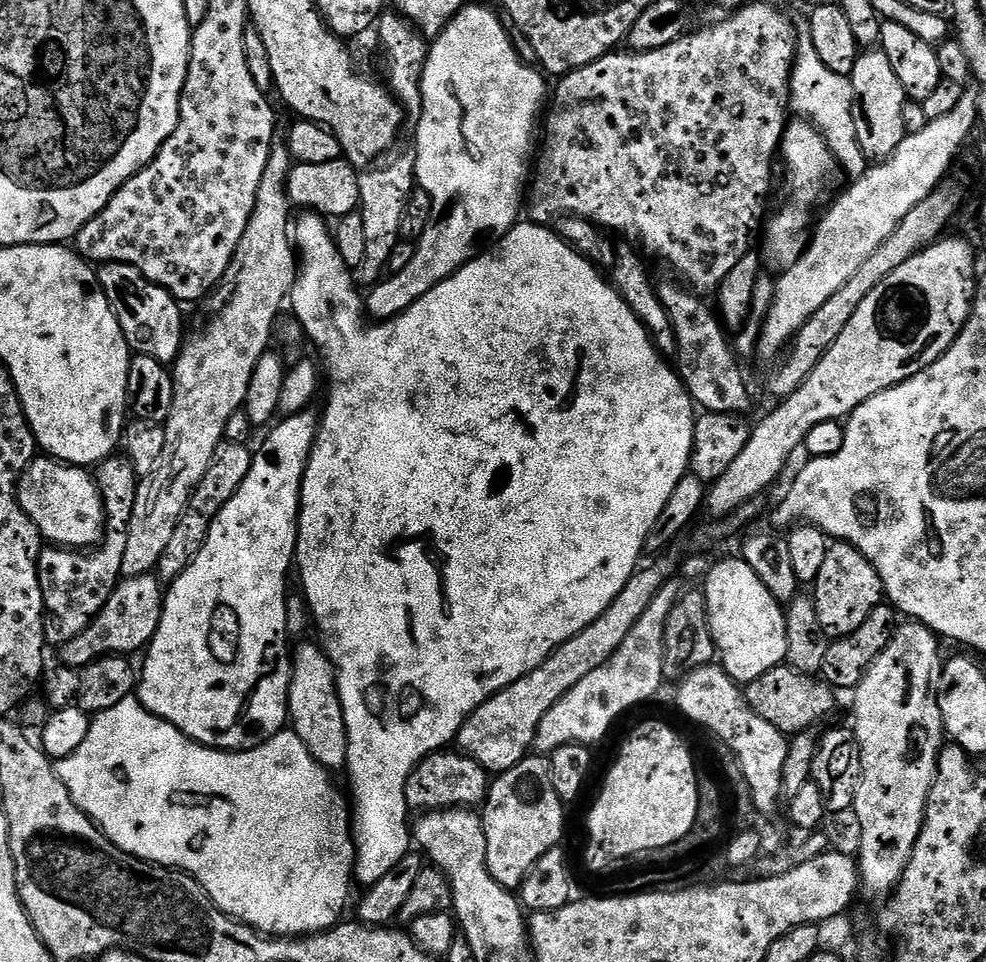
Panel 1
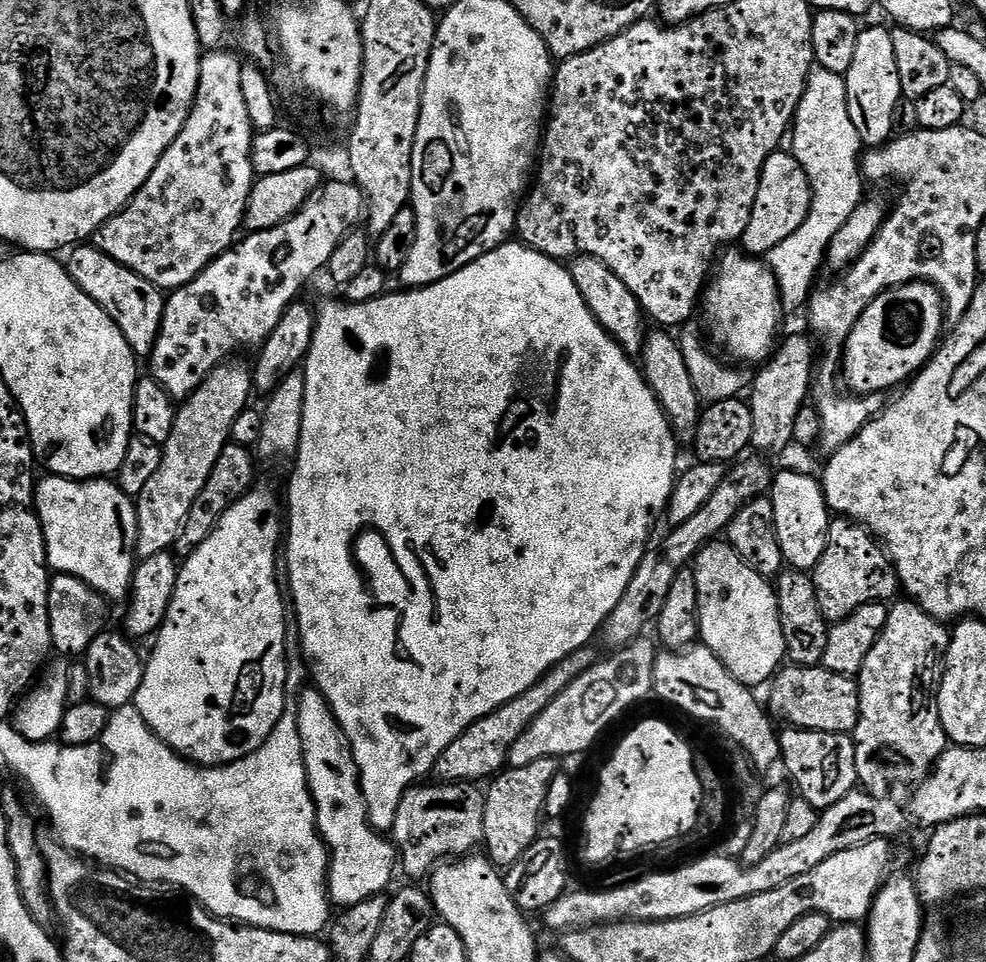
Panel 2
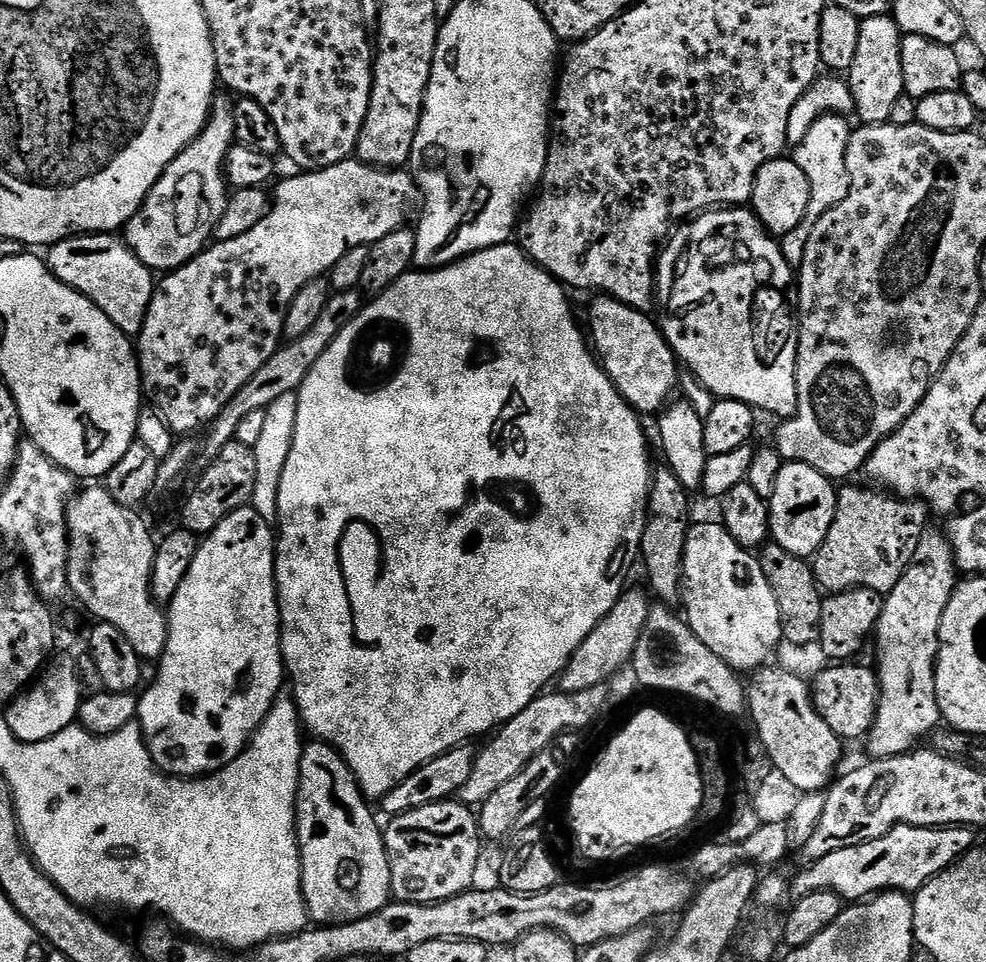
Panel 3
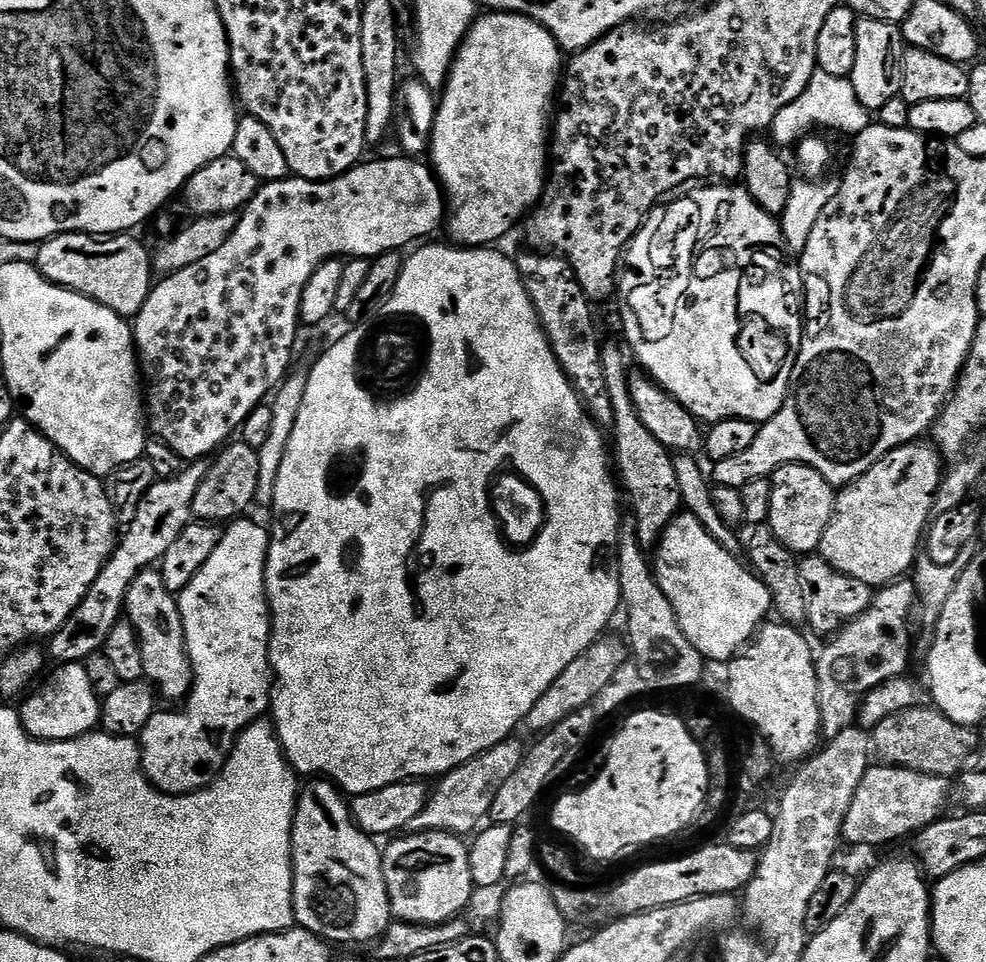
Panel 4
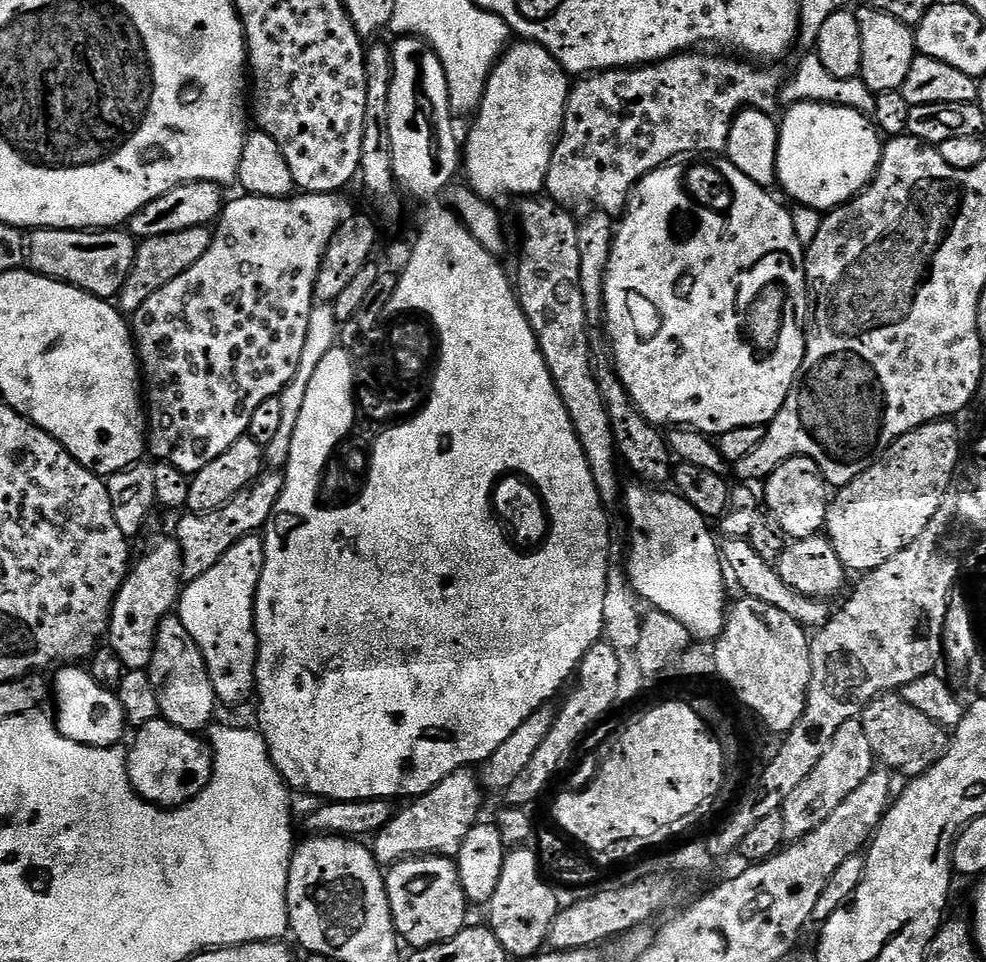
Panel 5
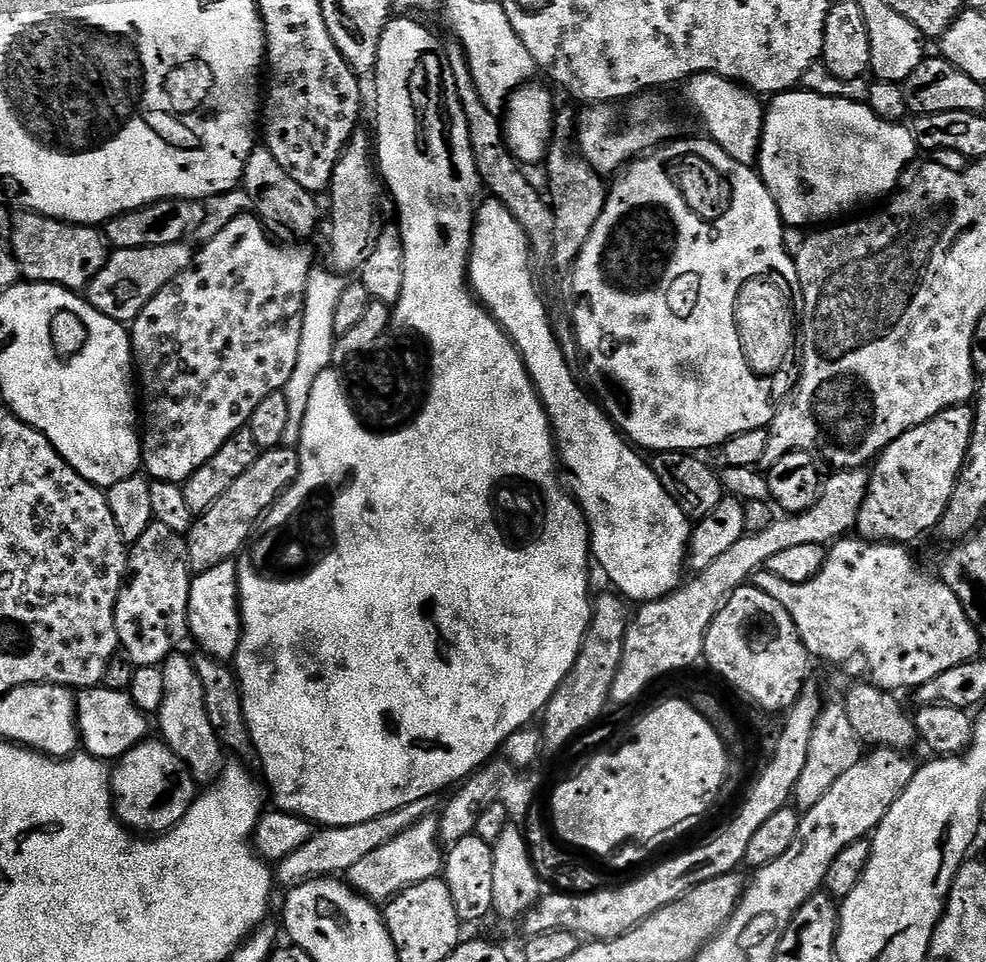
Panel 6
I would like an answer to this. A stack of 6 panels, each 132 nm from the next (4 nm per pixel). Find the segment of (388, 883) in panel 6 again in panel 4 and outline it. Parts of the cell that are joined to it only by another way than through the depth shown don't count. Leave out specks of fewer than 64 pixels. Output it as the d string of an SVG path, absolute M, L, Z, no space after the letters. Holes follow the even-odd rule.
M516 739L503 740L498 746L470 758L470 762L439 777L437 784L440 785L431 789L426 806L422 806L422 814L410 822L407 831L475 833L481 827L480 819L485 819L490 806L494 806L494 794L502 790L502 785L514 775L514 770L524 765L526 744Z

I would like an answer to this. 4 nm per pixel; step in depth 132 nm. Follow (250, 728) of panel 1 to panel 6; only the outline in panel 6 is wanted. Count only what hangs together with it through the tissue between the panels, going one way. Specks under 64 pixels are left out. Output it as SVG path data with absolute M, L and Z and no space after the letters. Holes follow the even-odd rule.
M232 560L214 566L214 570L193 575L188 599L188 631L200 643L199 651L215 660L228 662L240 645L240 570ZM145 738L119 760L112 773L114 815L136 834L163 834L190 810L198 795L198 785L188 766L163 739Z

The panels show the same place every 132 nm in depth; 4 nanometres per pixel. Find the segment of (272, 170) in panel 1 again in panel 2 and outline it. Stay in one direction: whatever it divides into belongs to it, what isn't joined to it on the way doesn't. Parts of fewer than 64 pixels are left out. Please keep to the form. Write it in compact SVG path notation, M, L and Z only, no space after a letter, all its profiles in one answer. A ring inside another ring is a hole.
M236 363L219 364L206 382L202 382L202 386L177 407L174 430L170 430L170 438L162 446L162 466L158 466L158 474L146 482L146 490L134 500L138 518L137 557L175 549L178 534L182 534L182 526L190 514L190 506L194 506L194 498L198 498L202 486L206 486L206 478L210 478L218 454L222 454L232 439L234 418L249 407L251 400L248 399L254 396L252 372L249 365L247 368Z

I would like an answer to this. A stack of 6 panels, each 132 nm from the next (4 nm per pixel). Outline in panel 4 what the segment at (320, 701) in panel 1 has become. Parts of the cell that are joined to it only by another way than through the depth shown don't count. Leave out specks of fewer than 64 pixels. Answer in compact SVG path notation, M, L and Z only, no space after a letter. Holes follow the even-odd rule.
M316 778L311 781L308 789L299 793L296 801L296 817L292 819L292 909L296 912L295 923L301 928L310 930L315 936L321 936L328 941L329 945L336 944L368 944L379 941L384 935L389 924L393 923L394 917L390 898L386 890L386 878L384 877L384 862L381 849L376 849L377 841L367 836L361 828L356 825L356 819L352 816L352 809L345 793L341 792L331 780L327 778Z

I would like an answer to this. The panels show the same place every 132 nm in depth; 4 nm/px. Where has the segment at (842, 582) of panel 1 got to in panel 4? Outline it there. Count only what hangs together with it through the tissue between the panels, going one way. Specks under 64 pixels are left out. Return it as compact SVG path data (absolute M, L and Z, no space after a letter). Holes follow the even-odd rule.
M931 443L899 444L877 464L872 464L870 470L866 470L866 474L843 485L836 492L832 517L826 526L826 534L822 534L822 542L818 549L821 558L830 562L834 570L842 570L842 574L850 574L850 578L858 578L858 582L866 582L874 590L879 590L885 584L891 584L911 573L930 524L932 498L942 479L940 463L942 457Z

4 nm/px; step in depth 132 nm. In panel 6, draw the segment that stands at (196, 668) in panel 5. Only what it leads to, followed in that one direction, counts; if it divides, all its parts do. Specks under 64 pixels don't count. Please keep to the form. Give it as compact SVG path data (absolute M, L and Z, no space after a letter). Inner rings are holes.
M173 654L164 661L164 677L166 678L166 698L162 698L162 706L158 713L160 732L165 744L182 758L197 785L208 786L219 780L226 767L226 749L220 743L214 726L210 726L210 718L206 714L204 687L192 665L193 657Z

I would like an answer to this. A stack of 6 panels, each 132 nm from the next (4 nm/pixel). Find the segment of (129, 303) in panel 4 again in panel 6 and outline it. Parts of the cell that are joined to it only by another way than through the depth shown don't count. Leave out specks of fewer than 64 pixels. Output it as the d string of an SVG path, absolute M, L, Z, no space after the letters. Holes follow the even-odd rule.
M21 211L12 224L10 251L16 257L20 275L25 281L37 284L57 284L73 290L87 289L98 270L110 255L105 237L95 227L83 224L66 224L51 220L37 212Z

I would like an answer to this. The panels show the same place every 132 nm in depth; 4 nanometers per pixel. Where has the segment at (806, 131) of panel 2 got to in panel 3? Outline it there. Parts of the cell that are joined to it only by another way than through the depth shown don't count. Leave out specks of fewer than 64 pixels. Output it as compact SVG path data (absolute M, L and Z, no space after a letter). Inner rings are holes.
M835 114L823 116L810 126L806 138L802 138L800 144L795 145L794 159L796 165L806 174L806 182L810 182L810 206L806 210L806 218L790 234L782 237L782 247L786 262L793 266L799 266L804 263L806 254L806 244L810 242L810 234L814 234L814 226L826 210L838 206L848 196L850 190L850 178L846 170L846 150L852 137L853 129L848 128L849 121L843 116Z

